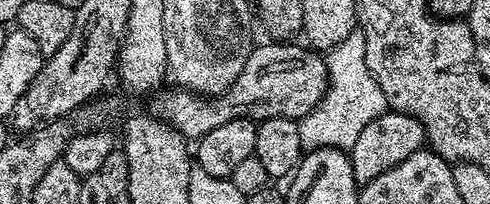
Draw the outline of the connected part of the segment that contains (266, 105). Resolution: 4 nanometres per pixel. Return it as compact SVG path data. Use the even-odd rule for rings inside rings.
M297 42L258 43L250 52L239 78L218 96L198 96L188 88L173 86L170 92L160 93L156 111L162 120L179 130L190 142L203 139L215 126L235 118L249 118L258 122L267 118L291 118L300 121L323 98L329 85L326 57L320 51L300 48Z

